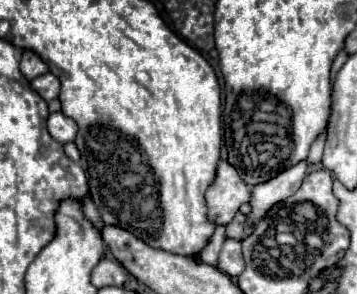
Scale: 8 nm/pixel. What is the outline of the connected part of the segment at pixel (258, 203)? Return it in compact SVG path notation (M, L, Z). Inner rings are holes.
M302 160L302 164L294 164L294 168L286 168L286 172L280 172L278 176L274 176L274 180L256 184L252 188L252 198L250 198L252 212L248 214L248 220L256 224L270 206L294 194L300 188L306 174L308 174L308 162Z

